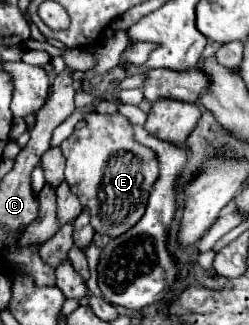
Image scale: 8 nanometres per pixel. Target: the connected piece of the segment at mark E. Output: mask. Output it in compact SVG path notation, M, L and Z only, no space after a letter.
M92 112L84 118L84 122L86 126L74 130L74 134L60 146L66 158L64 176L82 206L90 210L94 230L118 236L142 218L150 190L158 178L158 160L150 148L134 140L132 124L120 112Z

